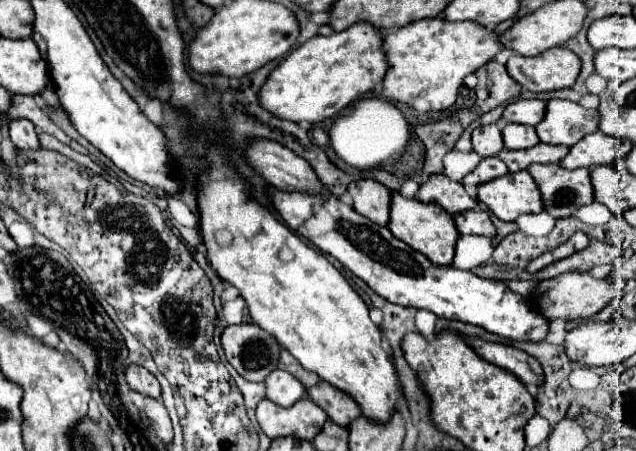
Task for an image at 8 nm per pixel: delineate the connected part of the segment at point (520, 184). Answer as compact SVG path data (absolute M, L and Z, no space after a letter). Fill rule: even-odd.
M526 170L480 184L476 196L504 222L514 222L522 214L542 212L540 194Z

